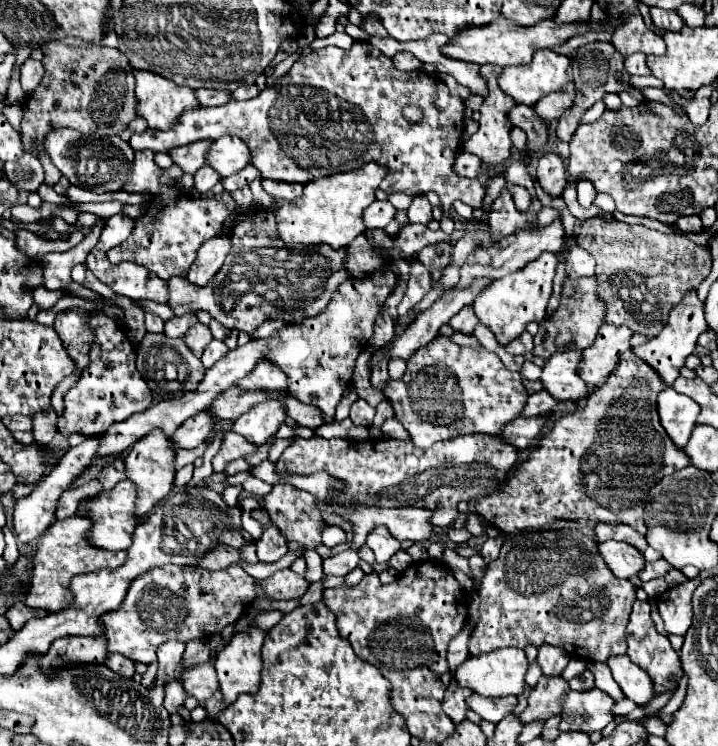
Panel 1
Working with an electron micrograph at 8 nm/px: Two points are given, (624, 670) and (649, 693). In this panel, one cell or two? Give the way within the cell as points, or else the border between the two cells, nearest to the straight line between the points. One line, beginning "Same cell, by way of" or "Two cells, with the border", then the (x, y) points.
Same cell, by way of (641, 676)

